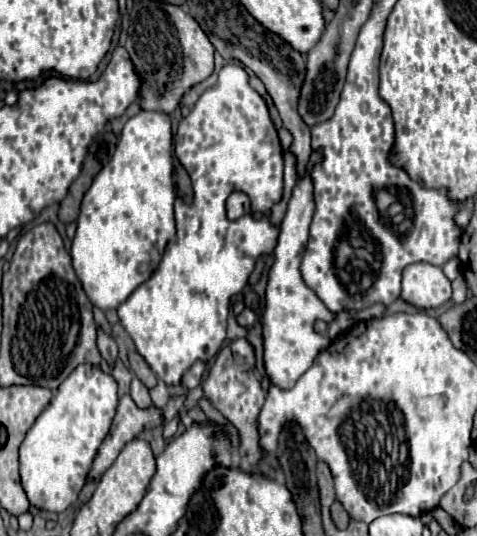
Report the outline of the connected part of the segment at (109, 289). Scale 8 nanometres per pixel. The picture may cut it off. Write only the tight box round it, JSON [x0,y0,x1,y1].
[71,111,175,311]

